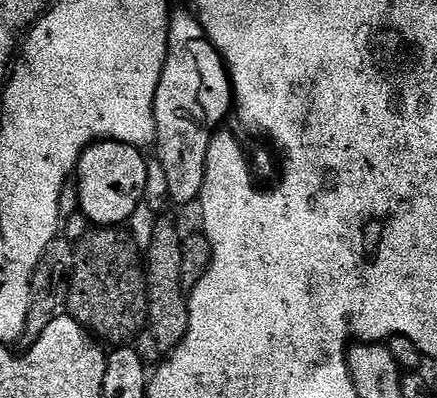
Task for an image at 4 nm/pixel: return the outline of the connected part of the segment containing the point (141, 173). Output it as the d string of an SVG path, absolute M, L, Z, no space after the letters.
M114 139L94 141L86 147L77 163L77 195L81 198L81 211L101 227L128 224L135 209L146 198L145 186L149 183L149 167L145 164L142 148L132 147Z

